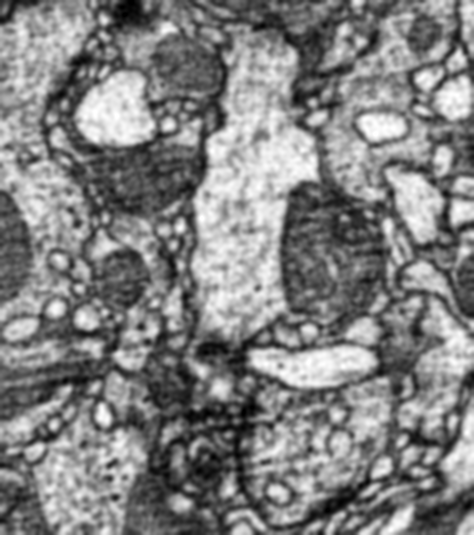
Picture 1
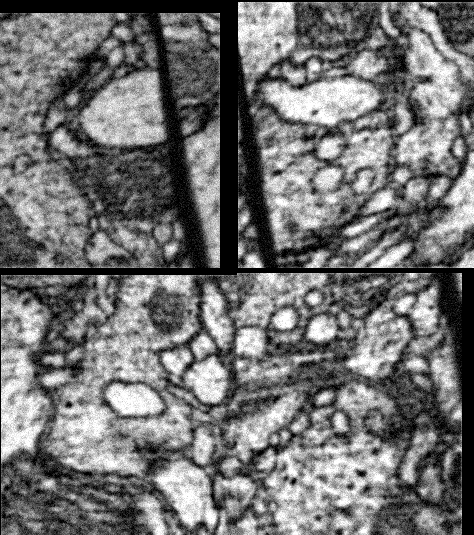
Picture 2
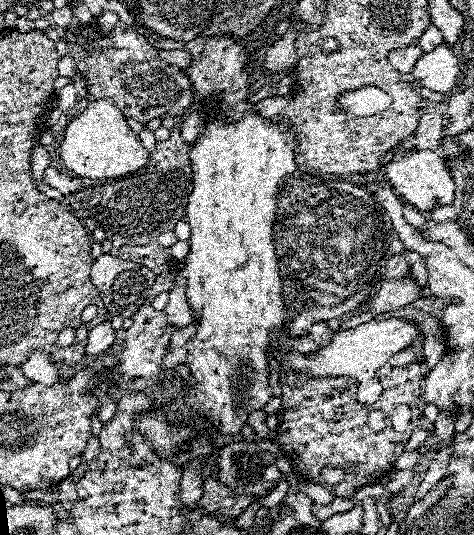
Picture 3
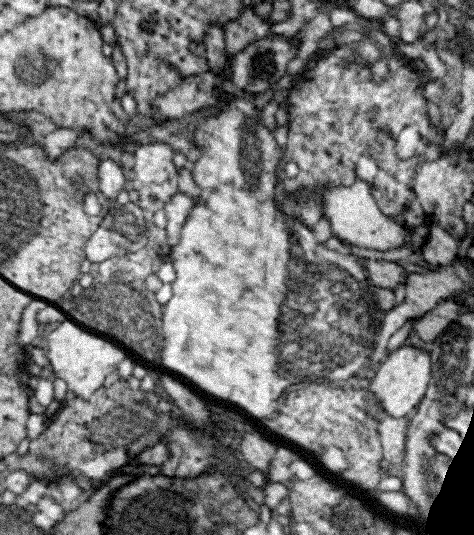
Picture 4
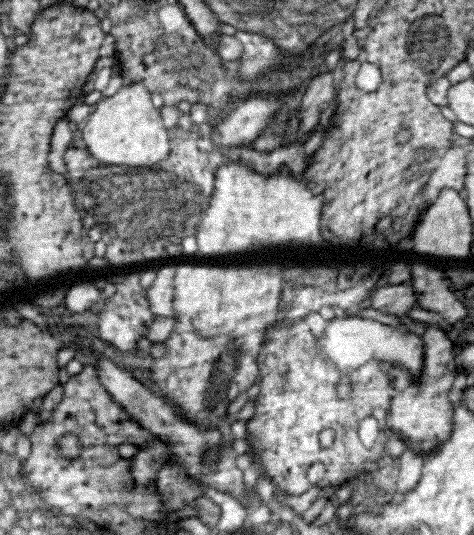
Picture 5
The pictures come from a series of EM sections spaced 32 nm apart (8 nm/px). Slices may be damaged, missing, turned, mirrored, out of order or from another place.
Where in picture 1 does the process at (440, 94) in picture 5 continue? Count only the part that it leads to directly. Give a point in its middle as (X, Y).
(425, 80)

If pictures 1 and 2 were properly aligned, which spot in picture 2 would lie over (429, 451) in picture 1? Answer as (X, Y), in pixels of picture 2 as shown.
(438, 180)

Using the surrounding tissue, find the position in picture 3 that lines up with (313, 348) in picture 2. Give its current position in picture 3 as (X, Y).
(94, 358)

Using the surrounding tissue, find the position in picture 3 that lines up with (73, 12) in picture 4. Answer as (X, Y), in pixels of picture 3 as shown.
(35, 489)

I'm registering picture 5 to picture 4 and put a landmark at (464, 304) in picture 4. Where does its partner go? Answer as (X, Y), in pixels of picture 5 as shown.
(473, 290)

